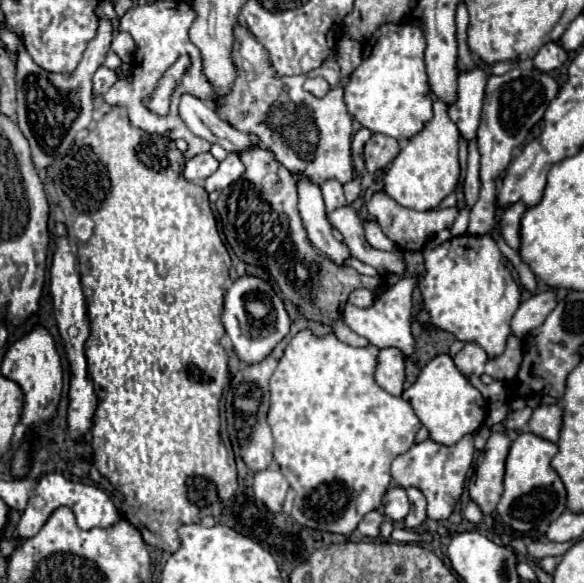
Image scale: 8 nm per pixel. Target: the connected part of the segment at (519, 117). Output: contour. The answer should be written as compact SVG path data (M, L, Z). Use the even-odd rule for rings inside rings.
M516 67L506 71L504 75L490 75L488 85L486 85L486 97L482 105L482 117L480 117L480 127L478 127L478 149L480 149L480 199L476 205L470 209L470 225L468 233L472 235L490 235L496 239L496 243L502 249L502 255L506 255L512 263L514 269L520 275L520 283L526 291L534 293L538 289L536 277L528 269L526 263L522 263L520 255L500 237L496 231L496 221L494 221L494 201L496 201L496 185L500 175L506 171L508 163L512 161L514 153L526 139L528 131L544 117L546 107L558 93L558 83L554 83L552 77L548 77L542 71L536 71L532 67ZM550 81L550 83L548 83Z

